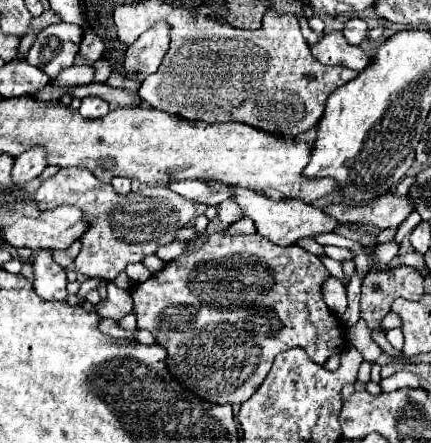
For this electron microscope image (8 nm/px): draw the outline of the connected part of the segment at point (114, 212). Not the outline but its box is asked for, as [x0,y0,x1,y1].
[35,167,197,281]

